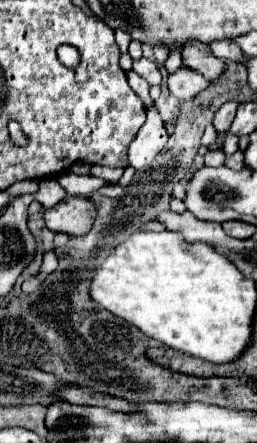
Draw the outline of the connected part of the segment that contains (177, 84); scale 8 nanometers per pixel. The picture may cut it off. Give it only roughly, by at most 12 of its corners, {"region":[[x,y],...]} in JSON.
{"region":[[181,67],[169,75],[169,91],[179,101],[195,99],[209,81]]}

